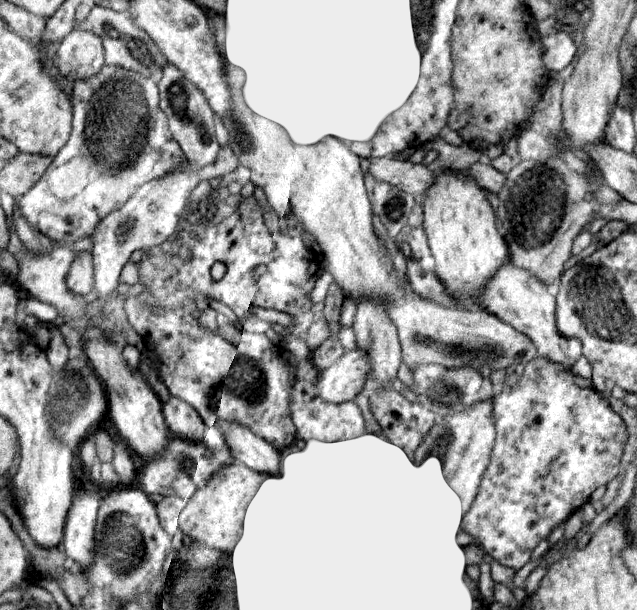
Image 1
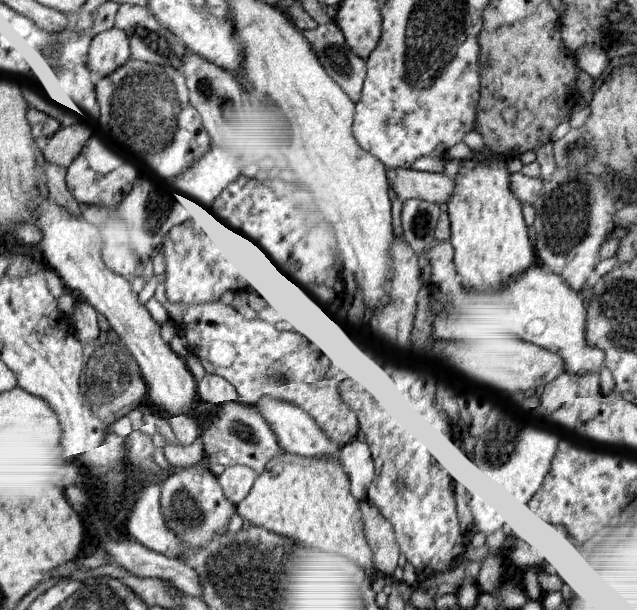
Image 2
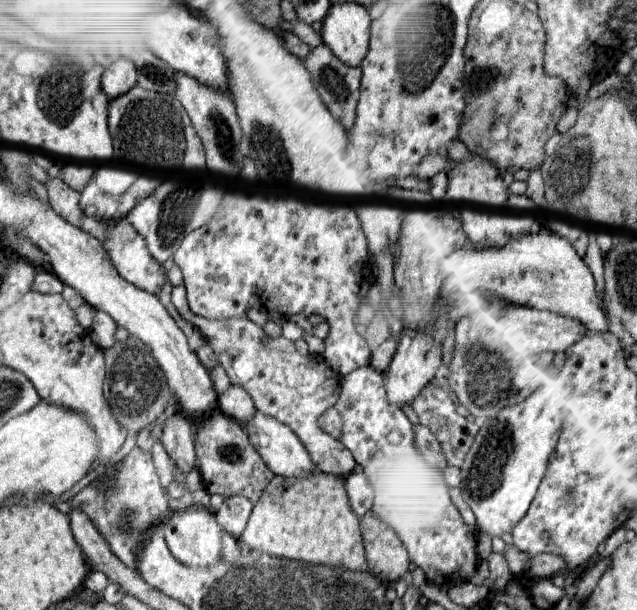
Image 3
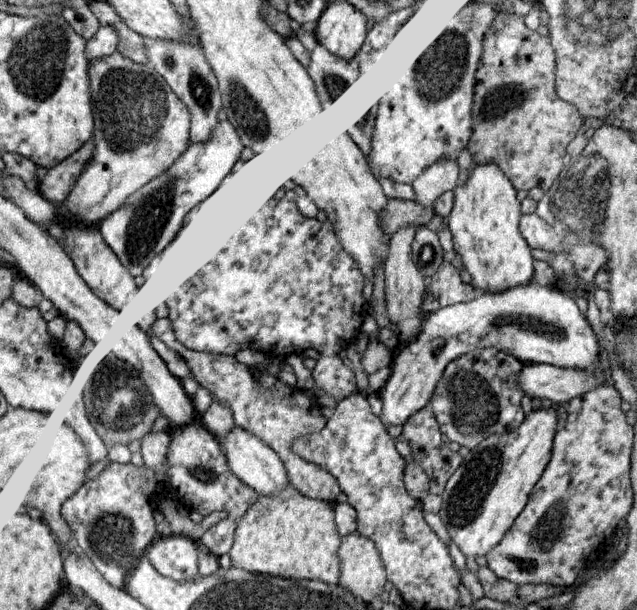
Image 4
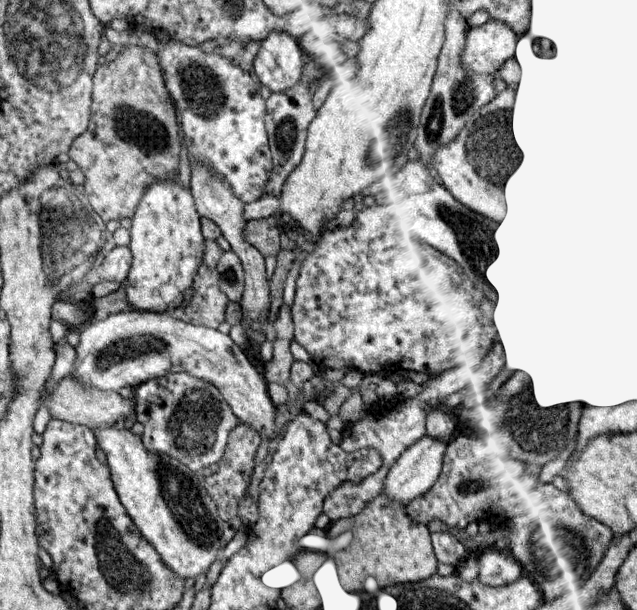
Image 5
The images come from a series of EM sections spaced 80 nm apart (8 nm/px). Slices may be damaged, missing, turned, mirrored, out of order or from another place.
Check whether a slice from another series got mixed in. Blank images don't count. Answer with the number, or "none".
none

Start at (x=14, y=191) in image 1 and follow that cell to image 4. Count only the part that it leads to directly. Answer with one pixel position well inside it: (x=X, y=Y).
(x=58, y=182)

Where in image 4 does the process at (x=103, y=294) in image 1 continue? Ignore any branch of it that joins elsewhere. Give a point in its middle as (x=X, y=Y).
(x=152, y=220)

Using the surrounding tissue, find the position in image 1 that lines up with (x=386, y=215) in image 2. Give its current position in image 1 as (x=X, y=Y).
(x=359, y=201)

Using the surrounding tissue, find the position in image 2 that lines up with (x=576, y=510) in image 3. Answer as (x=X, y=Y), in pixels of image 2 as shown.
(x=590, y=479)

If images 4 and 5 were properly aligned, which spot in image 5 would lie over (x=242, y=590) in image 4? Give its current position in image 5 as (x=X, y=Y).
(x=429, y=604)

